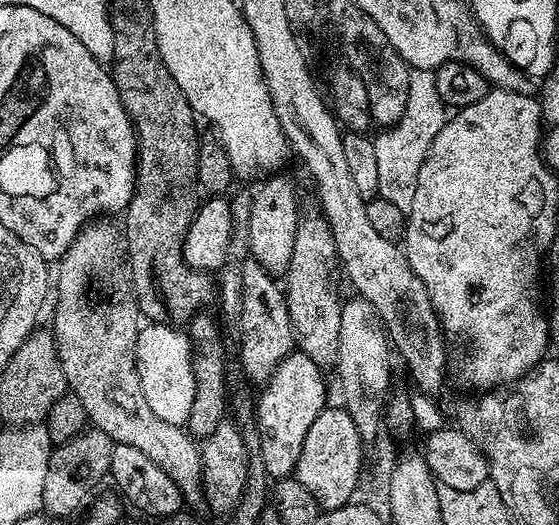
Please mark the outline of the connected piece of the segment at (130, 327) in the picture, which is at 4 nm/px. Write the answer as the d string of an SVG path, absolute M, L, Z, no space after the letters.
M90 222L82 228L81 233L75 238L75 242L71 242L71 246L66 250L64 256L61 257L55 268L55 296L57 292L57 309L53 312L53 325L51 331L54 341L57 345L57 357L63 366L63 374L69 383L69 392L79 398L79 402L83 402L83 410L87 410L89 415L89 424L97 428L103 434L107 434L107 438L111 438L114 444L122 444L123 446L135 446L135 450L139 450L142 454L147 454L147 458L151 458L151 462L155 462L155 466L159 466L159 470L163 470L163 474L167 474L167 478L171 478L171 482L175 482L175 486L179 486L182 501L186 505L202 503L203 485L201 482L201 449L198 441L190 436L188 431L180 424L172 424L171 422L163 422L163 418L158 418L151 411L151 406L147 402L147 397L143 394L143 386L139 382L139 374L137 373L137 333L139 331L139 304L133 300L109 300L95 304L89 297L89 283L93 280L93 272L113 272L117 267L122 266L123 260L123 240L117 232L109 224L101 224L105 222Z

